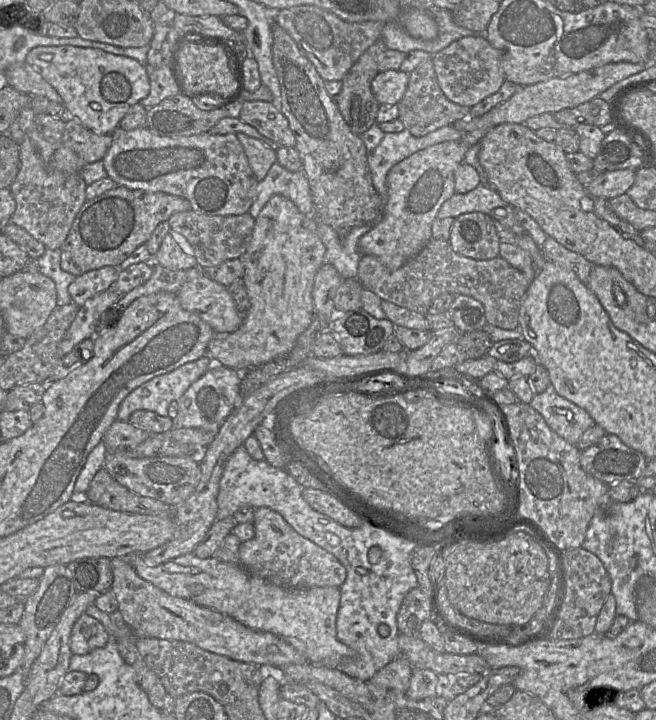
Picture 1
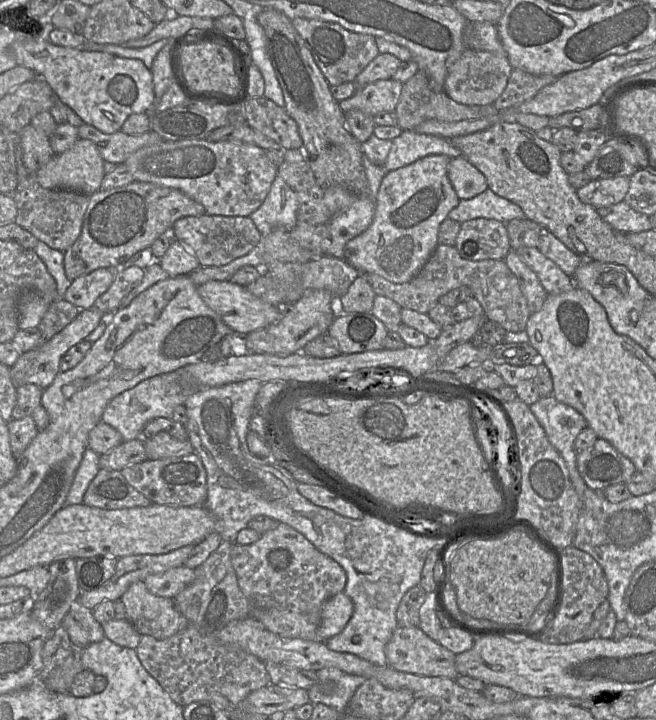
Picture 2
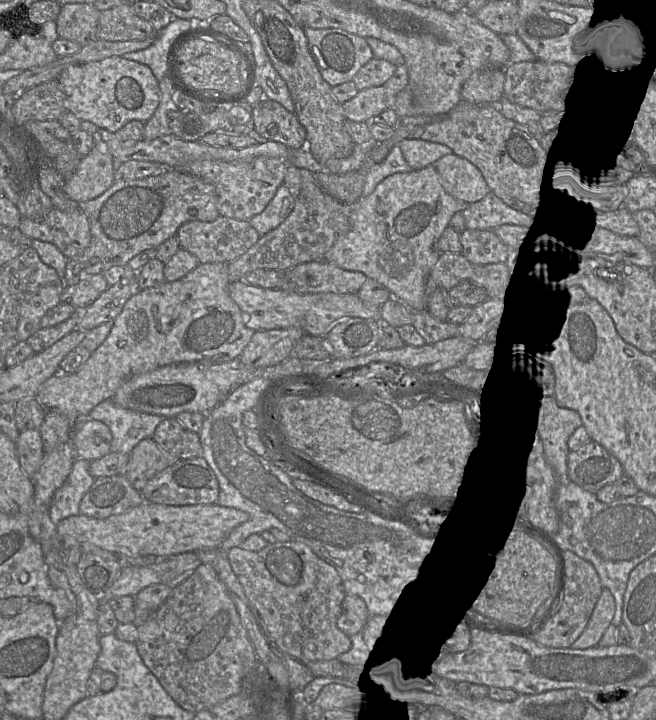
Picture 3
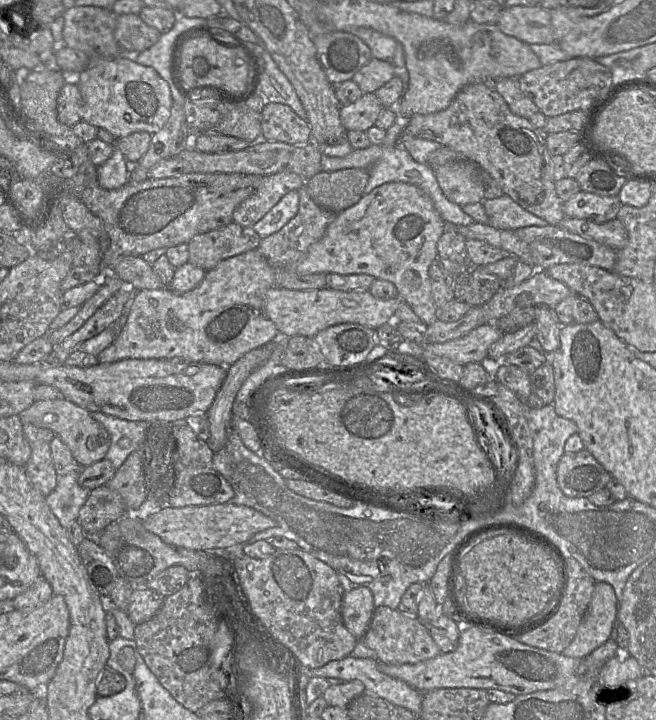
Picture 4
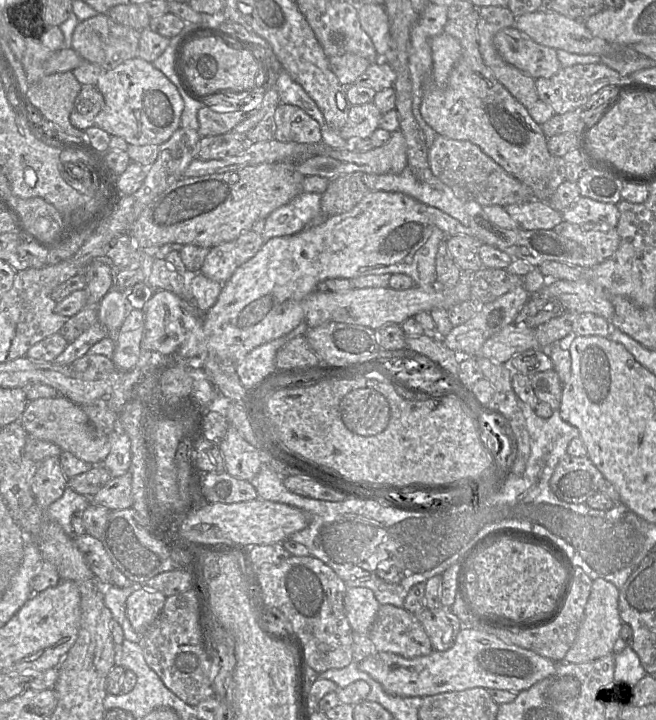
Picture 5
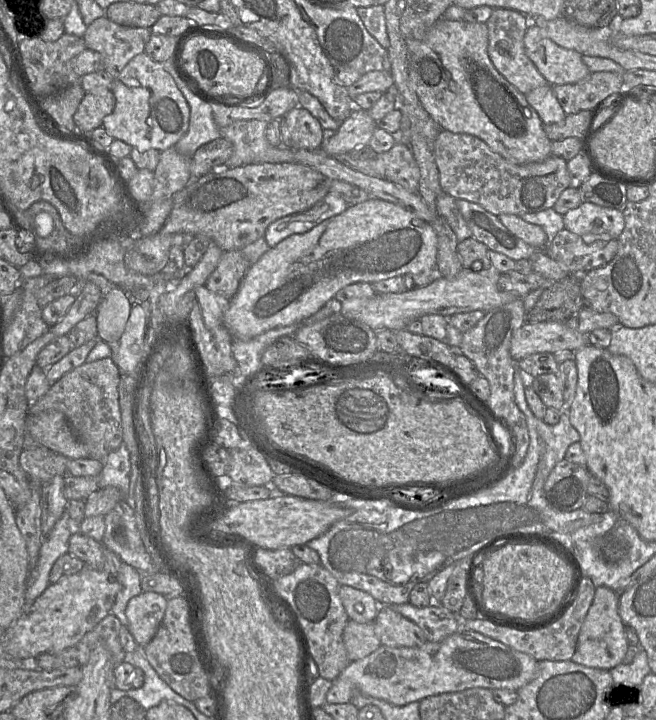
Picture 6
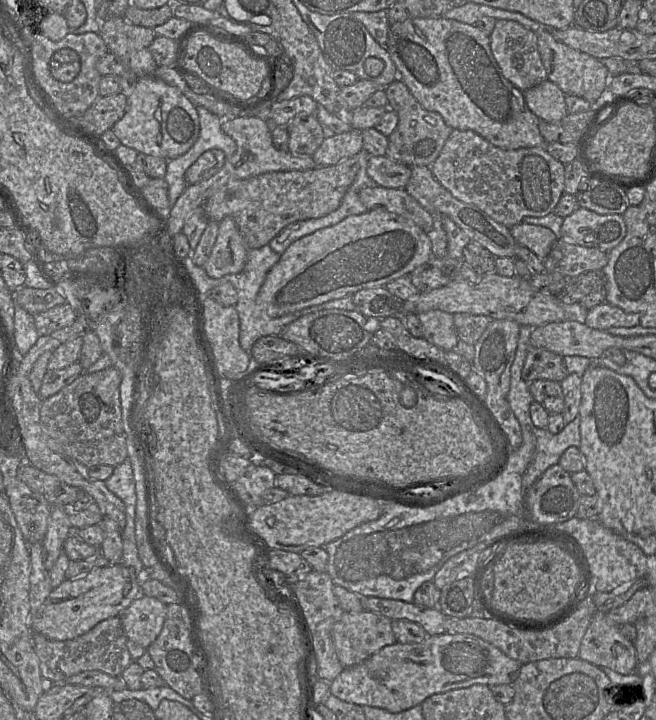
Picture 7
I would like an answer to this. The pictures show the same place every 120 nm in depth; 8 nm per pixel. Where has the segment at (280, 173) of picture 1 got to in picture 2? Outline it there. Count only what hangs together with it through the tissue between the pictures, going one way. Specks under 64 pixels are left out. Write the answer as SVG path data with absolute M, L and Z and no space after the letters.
M277 174L266 199L250 218L262 236L267 236L275 228L291 230L297 222L298 209L296 192Z

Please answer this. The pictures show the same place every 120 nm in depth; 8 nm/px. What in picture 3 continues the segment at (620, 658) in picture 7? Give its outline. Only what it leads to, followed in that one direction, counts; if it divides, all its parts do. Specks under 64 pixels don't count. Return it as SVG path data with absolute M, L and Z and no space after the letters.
M603 587L586 628L570 648L587 649L597 646L604 632L611 624L614 613L614 597L609 589Z

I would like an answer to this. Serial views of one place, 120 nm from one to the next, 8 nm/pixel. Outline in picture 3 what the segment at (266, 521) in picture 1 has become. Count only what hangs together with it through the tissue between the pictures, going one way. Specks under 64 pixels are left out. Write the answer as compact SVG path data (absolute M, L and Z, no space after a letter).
M296 541L268 543L260 551L247 551L233 547L228 551L228 560L244 593L257 609L268 632L279 649L304 664L332 660L347 652L351 637L342 632L337 621L342 613L346 591L334 566L318 557L306 544Z

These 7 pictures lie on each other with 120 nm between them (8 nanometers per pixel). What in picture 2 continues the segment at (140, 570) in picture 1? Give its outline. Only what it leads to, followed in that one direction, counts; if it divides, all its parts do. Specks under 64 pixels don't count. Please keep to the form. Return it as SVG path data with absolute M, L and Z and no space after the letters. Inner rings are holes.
M182 565L163 573L149 575L144 582L152 594L173 599L193 582L195 579L194 570ZM344 592L329 598L322 607L321 623L317 629L317 641L326 642L342 632L354 611L352 599Z

